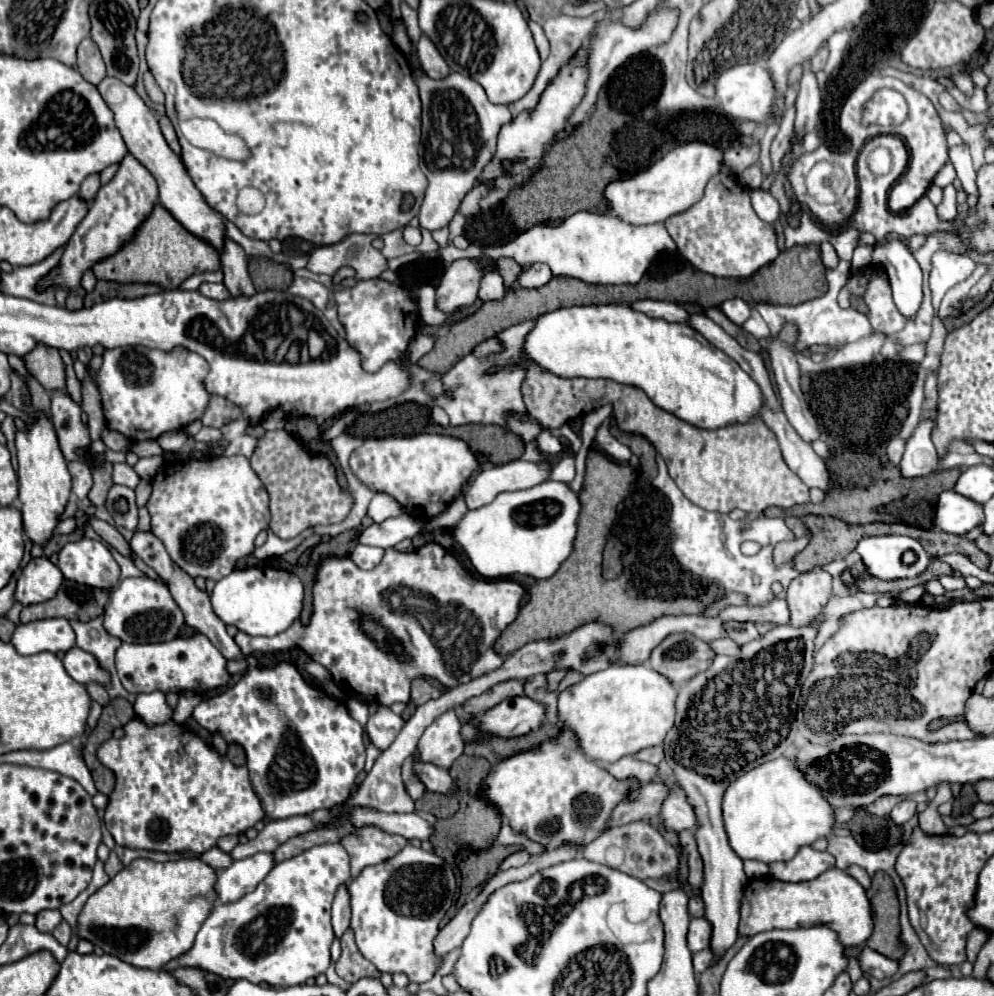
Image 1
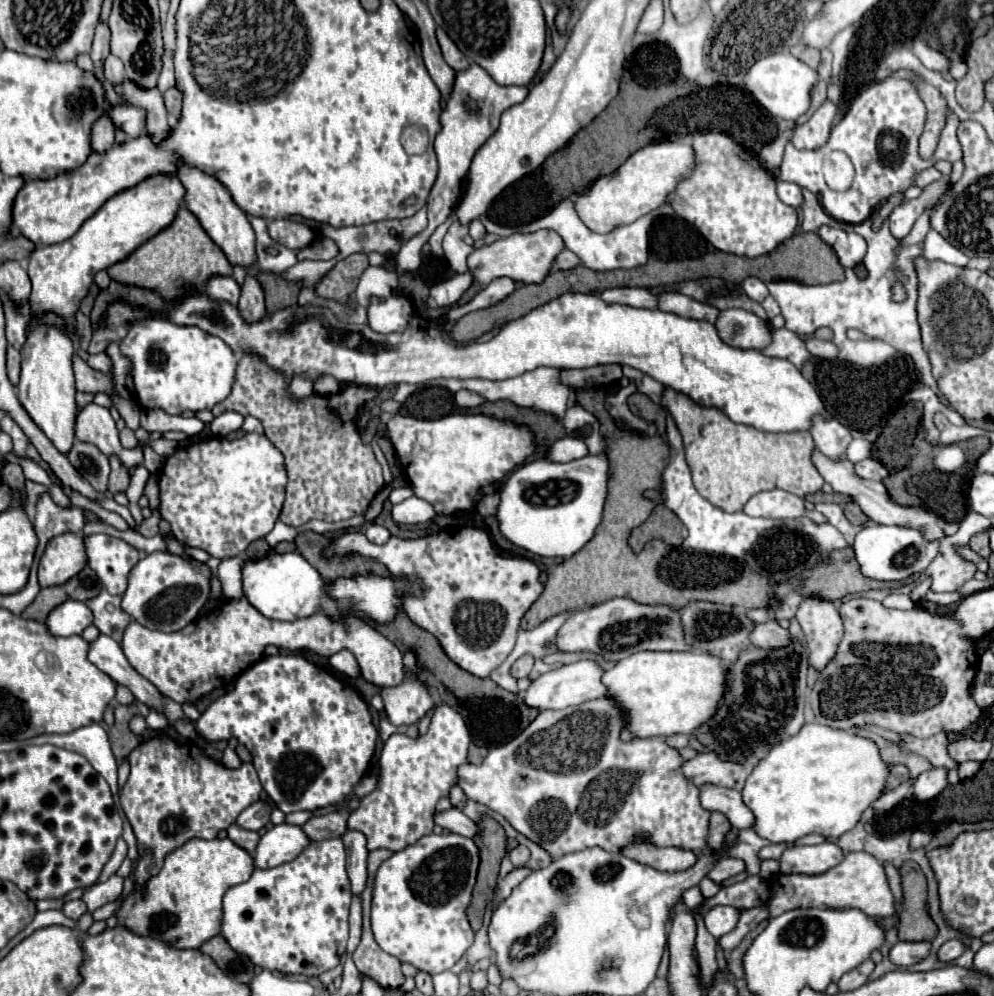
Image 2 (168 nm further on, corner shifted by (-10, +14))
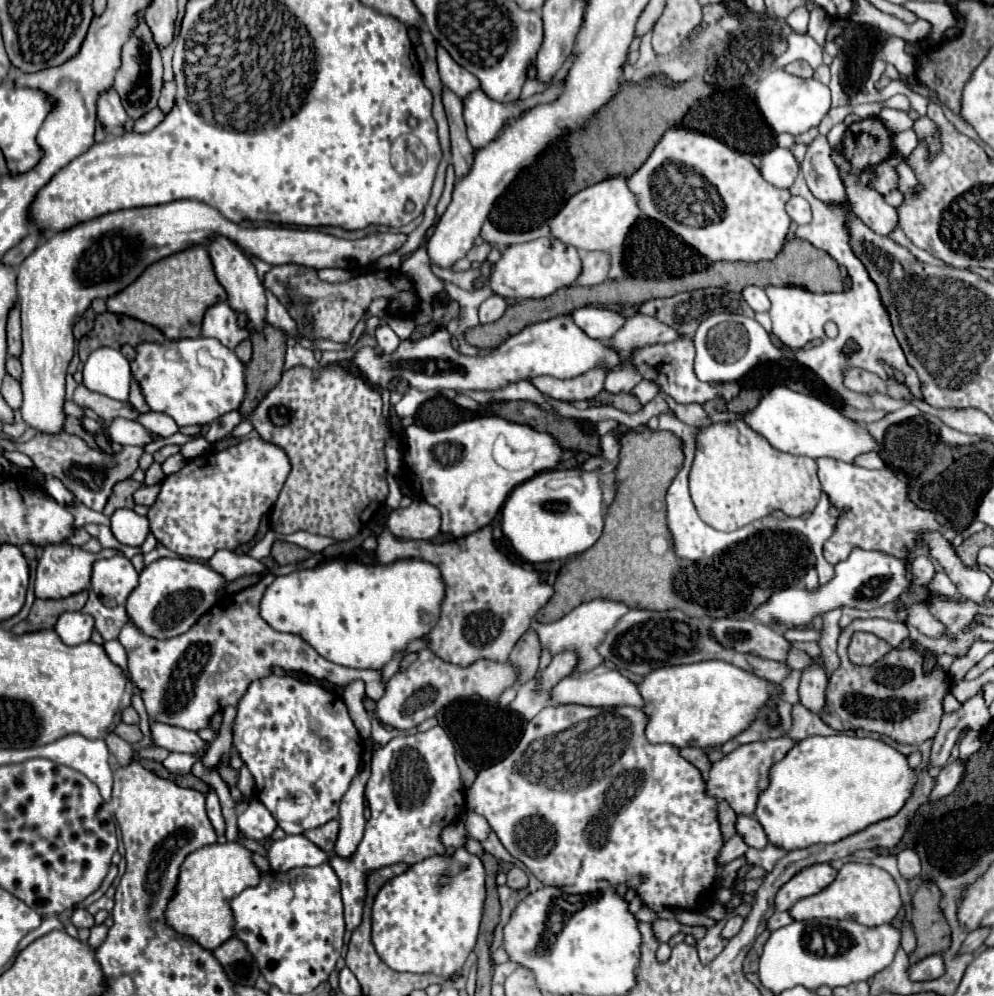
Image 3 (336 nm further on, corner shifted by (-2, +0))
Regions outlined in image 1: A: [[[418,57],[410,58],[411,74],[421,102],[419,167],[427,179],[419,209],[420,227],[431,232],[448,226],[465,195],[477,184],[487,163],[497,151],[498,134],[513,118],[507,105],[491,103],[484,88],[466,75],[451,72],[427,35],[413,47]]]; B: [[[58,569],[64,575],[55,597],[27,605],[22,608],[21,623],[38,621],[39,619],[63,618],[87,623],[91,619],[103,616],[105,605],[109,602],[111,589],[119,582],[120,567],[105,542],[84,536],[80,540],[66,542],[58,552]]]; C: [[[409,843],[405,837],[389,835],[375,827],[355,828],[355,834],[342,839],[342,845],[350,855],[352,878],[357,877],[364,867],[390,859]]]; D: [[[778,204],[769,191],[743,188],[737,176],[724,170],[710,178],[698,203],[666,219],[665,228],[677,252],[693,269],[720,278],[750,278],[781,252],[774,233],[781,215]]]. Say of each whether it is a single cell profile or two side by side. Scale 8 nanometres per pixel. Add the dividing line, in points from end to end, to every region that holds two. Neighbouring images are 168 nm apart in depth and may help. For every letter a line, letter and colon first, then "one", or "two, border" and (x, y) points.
A: two, border (415, 58), (417, 64), (432, 78), (441, 78), (450, 71)
B: two, border (64, 580), (74, 580), (109, 591)
C: one
D: two, border (749, 190), (747, 192), (749, 203), (753, 210), (763, 220), (775, 225)

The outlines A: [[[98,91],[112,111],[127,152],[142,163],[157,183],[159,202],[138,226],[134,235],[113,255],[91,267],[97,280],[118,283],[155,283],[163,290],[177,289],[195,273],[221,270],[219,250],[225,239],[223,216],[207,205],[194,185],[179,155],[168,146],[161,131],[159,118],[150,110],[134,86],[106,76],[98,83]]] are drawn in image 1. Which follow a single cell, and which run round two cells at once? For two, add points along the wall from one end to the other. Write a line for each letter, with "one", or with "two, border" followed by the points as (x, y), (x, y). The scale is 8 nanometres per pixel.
A: two, border (159, 201), (187, 230), (207, 240), (218, 250)

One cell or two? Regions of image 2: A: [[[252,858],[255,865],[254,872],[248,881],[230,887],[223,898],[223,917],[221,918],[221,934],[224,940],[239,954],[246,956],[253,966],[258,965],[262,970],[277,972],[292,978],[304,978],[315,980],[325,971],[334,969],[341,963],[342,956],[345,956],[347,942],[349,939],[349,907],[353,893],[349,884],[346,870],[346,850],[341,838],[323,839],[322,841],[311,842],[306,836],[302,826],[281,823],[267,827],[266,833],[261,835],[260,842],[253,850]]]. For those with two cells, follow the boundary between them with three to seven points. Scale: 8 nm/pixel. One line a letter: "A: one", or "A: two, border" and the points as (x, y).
A: two, border (310, 841), (288, 862), (283, 862), (269, 868), (255, 868)

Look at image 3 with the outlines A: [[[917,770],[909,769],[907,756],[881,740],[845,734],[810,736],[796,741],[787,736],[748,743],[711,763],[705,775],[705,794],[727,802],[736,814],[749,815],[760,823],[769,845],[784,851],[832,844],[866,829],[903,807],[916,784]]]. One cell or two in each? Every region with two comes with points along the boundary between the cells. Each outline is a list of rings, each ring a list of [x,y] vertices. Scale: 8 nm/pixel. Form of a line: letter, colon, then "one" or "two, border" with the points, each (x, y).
A: two, border (796, 741), (768, 768), (767, 785), (757, 795), (753, 815)

